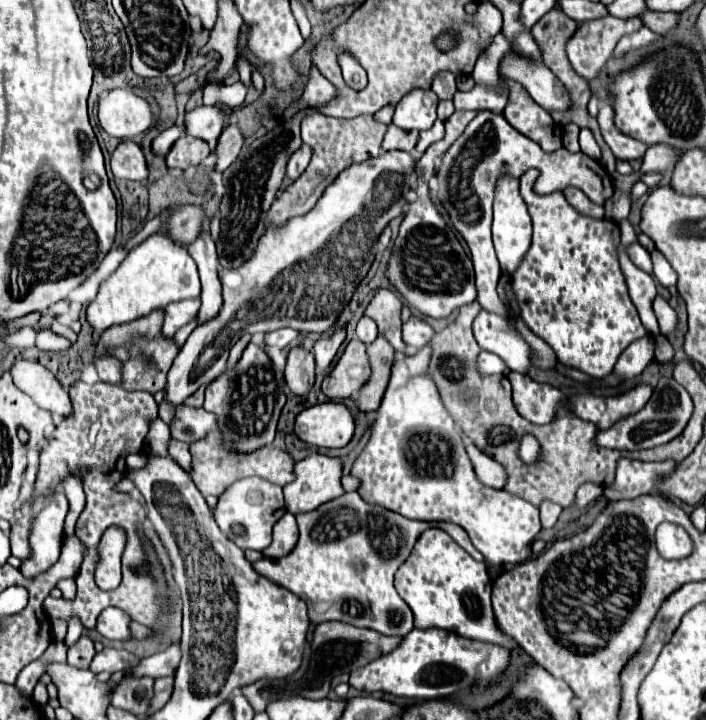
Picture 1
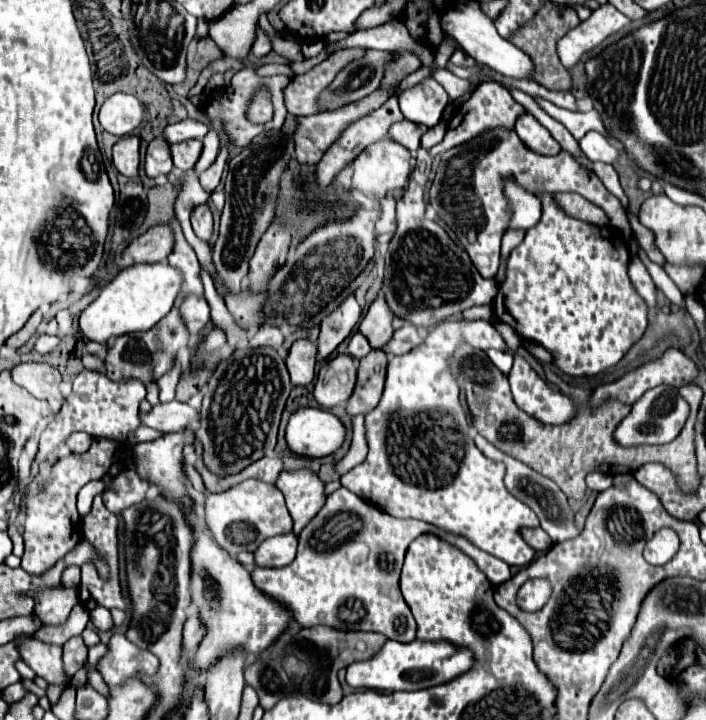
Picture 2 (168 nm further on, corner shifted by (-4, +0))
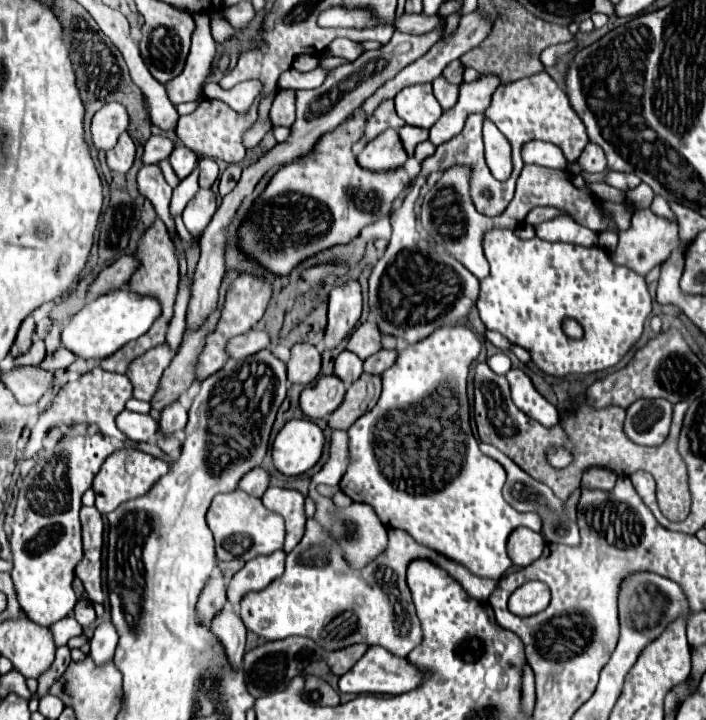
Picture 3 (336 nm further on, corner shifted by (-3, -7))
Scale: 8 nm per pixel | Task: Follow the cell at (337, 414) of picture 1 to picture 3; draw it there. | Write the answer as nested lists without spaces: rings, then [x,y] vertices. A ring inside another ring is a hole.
[[[290,420],[274,440],[274,466],[286,476],[302,474],[320,460],[324,444],[324,432],[314,422]]]

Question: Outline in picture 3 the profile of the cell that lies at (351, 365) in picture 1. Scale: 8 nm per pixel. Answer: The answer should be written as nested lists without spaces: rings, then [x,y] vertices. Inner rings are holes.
[[[336,374],[320,376],[316,384],[306,386],[302,390],[300,408],[312,420],[328,418],[342,404],[344,396],[346,396],[346,386]]]

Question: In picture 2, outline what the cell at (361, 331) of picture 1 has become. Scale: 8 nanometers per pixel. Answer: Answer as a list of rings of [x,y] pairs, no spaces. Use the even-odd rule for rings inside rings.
[[[355,333],[347,345],[347,353],[353,357],[353,359],[363,359],[367,353],[371,351],[369,347],[369,341],[361,335],[361,333]]]

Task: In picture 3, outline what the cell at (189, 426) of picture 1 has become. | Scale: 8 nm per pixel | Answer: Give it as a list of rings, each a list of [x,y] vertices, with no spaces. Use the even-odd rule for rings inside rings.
[[[124,410],[118,414],[118,428],[134,442],[148,442],[156,444],[156,430],[158,422],[150,414],[138,414]]]

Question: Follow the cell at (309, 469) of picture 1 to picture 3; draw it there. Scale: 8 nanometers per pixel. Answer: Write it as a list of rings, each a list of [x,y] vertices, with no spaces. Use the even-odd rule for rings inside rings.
[[[268,488],[262,496],[266,508],[282,514],[286,520],[286,542],[284,550],[290,552],[304,536],[306,512],[304,512],[304,494],[288,488]]]

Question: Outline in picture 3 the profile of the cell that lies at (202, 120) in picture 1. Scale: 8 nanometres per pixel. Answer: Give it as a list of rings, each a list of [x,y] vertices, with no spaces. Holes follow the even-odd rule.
[[[154,134],[154,136],[146,142],[146,146],[144,146],[142,162],[144,162],[144,164],[158,164],[160,160],[166,160],[166,158],[172,154],[174,146],[176,146],[176,142],[170,140],[168,136],[164,136],[164,134]]]

